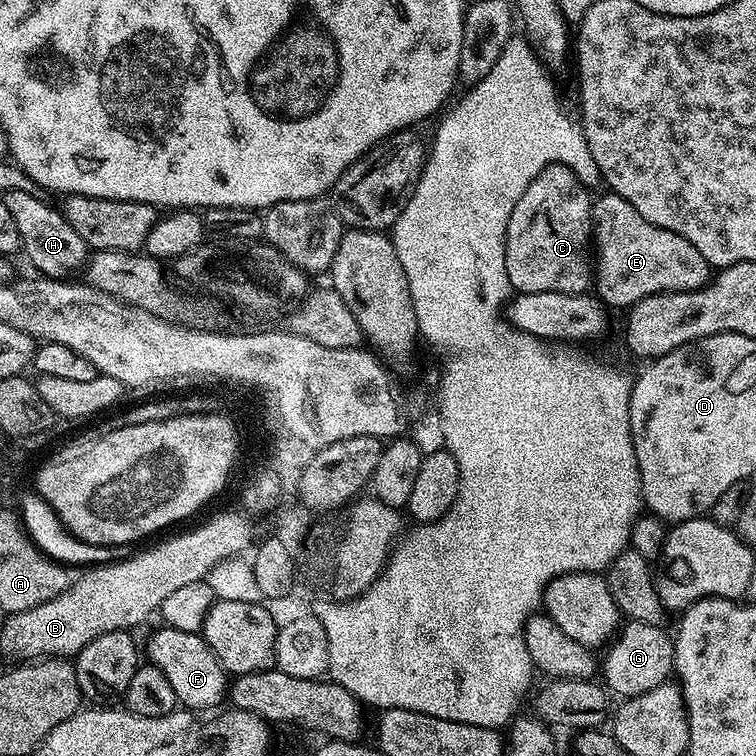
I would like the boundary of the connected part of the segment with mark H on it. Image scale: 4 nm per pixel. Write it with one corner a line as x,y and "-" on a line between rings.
20,190
5,192
2,198
18,229
21,253
26,254
29,262
37,269
37,273
45,277
65,279
74,270
85,267
90,250
56,206
46,204
40,196

